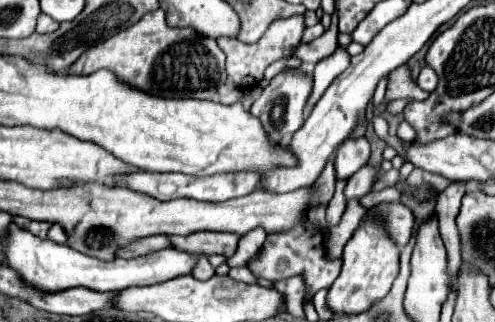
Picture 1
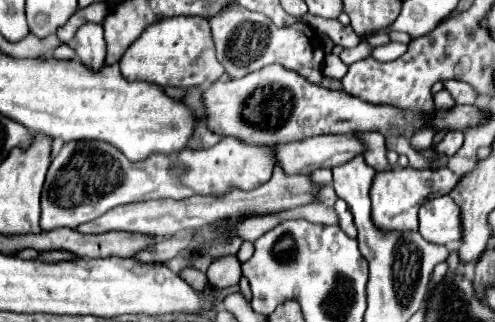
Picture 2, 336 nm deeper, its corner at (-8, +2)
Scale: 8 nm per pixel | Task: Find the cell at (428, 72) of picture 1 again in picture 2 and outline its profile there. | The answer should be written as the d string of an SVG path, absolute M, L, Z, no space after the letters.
M446 80L444 88L452 94L452 98L456 100L456 104L468 104L474 106L478 104L478 94L474 92L474 88L466 82L456 82L456 80Z

